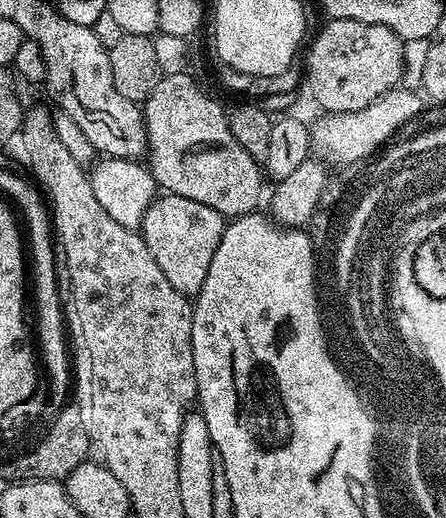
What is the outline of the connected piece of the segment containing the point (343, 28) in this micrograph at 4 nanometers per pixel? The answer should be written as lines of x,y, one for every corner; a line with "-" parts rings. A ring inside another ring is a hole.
333,18
325,23
312,42
312,51
308,54
308,74
306,70
306,82
312,85
312,94
321,111
329,115
358,112
401,85
406,46
395,32
382,24
366,24
358,20

